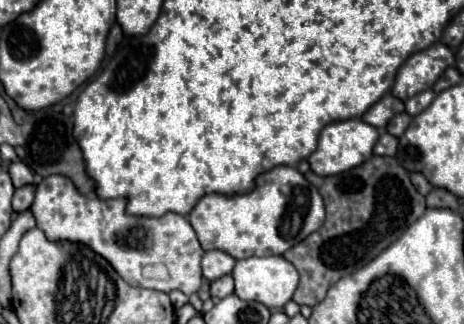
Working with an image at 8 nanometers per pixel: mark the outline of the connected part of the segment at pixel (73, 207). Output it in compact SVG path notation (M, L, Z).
M48 176L38 184L30 210L50 240L72 240L90 246L104 256L130 286L158 292L180 290L186 296L198 292L202 284L200 260L204 250L188 218L168 212L166 216L144 220L128 216L124 204L124 198L100 200L96 196L82 196L66 176Z

